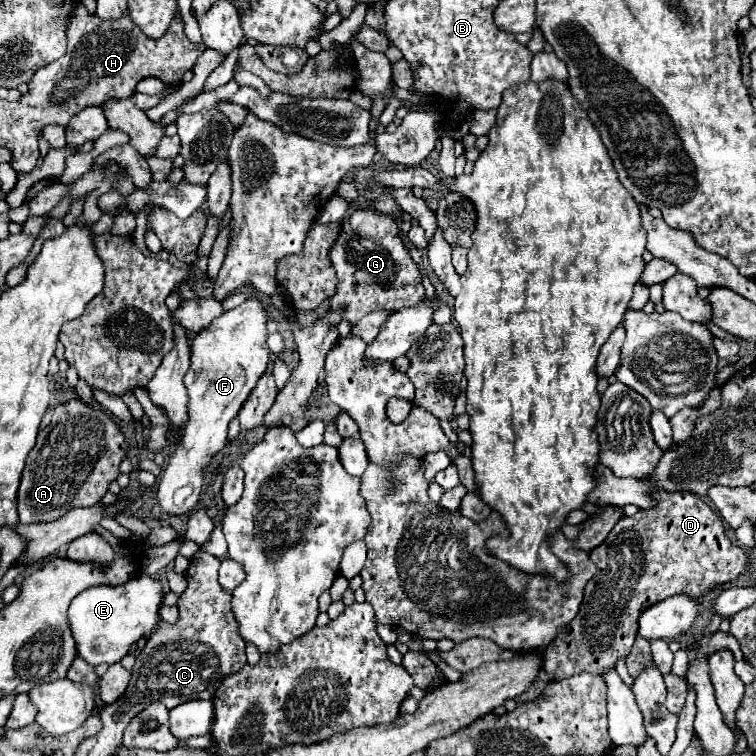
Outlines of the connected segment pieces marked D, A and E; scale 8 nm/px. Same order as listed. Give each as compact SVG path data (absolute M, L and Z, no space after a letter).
M678 492L658 494L658 506L654 510L640 510L634 516L618 520L606 542L590 550L590 560L598 566L598 572L586 584L580 612L544 650L544 672L550 676L550 680L564 680L582 672L602 676L614 668L620 658L630 654L630 648L638 636L638 618L648 606L654 606L680 592L698 598L722 584L736 580L748 570L750 550L740 548L726 536L720 516L702 498L690 492Z
M76 398L58 404L54 408L50 426L38 434L38 442L32 450L32 458L28 458L26 468L22 472L22 482L18 490L20 522L22 524L50 522L50 520L58 520L62 514L66 514L72 508L94 506L106 494L108 484L118 478L120 474L118 466L124 456L126 456L126 440L106 410L92 410Z
M148 574L130 578L120 586L94 586L78 594L68 610L74 640L78 644L78 656L92 666L102 662L120 662L130 652L130 648L142 636L148 636L160 622L164 594L166 590L162 588L162 582Z

